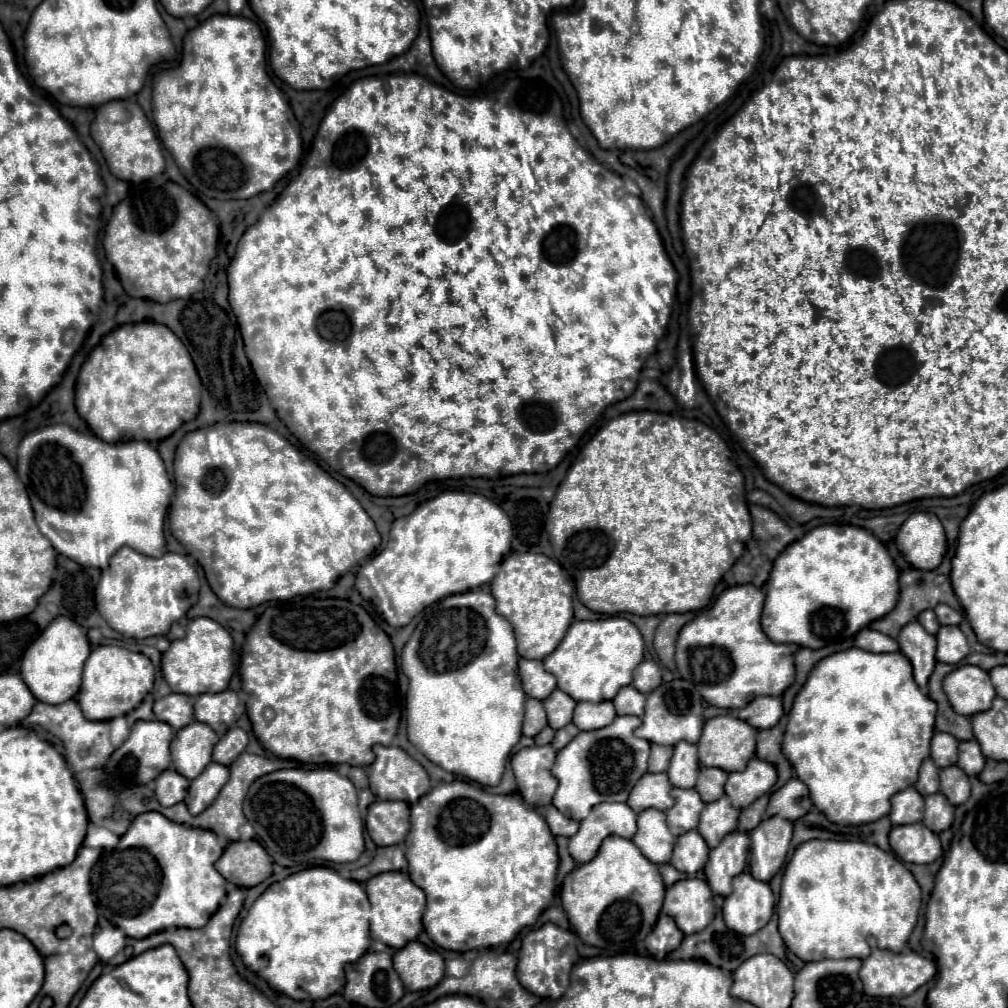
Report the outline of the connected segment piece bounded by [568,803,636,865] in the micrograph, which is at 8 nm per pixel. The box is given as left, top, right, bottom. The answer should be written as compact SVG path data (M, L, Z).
M598 803L590 815L580 821L580 829L570 837L568 851L572 859L582 865L594 859L602 841L608 835L632 839L636 831L636 815L626 803Z

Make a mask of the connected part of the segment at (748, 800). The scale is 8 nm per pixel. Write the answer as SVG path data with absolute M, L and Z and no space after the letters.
M758 757L750 759L744 771L736 771L728 775L726 781L726 795L738 809L746 809L758 797L768 793L776 783L776 769L774 765L760 761Z

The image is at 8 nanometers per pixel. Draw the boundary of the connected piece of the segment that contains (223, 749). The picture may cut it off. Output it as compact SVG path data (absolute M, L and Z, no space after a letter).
M232 727L230 731L226 731L220 741L214 747L214 755L212 761L222 763L222 765L230 765L248 745L248 735L244 733L244 729L240 727Z

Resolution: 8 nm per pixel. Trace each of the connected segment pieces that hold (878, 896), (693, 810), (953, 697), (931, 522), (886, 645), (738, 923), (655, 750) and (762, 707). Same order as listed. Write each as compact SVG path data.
M812 839L796 847L782 877L778 901L778 931L786 947L802 961L818 959L866 959L872 945L888 951L902 951L916 925L920 909L920 887L914 875L894 853L886 853L864 841L822 841Z
M672 789L670 795L674 797L674 807L666 811L668 827L674 837L692 831L698 827L698 815L704 809L704 803L694 789Z
M964 665L948 673L944 679L944 691L952 709L966 717L976 715L978 711L988 711L996 697L988 673L974 665Z
M914 513L902 523L896 545L914 569L932 571L946 553L946 535L934 513Z
M862 629L858 635L856 635L856 641L854 641L856 647L864 649L864 651L874 651L874 653L892 653L892 651L898 651L898 643L896 639L880 633L880 631L874 631L874 629Z
M750 873L734 877L734 891L726 897L724 923L738 935L754 935L774 913L774 895L768 883L756 881Z
M652 745L652 751L650 751L650 763L648 763L648 771L650 771L650 773L666 771L666 767L670 765L670 755L672 755L672 747Z
M756 697L744 709L738 711L738 719L750 723L756 729L770 729L782 717L782 699L780 697Z

